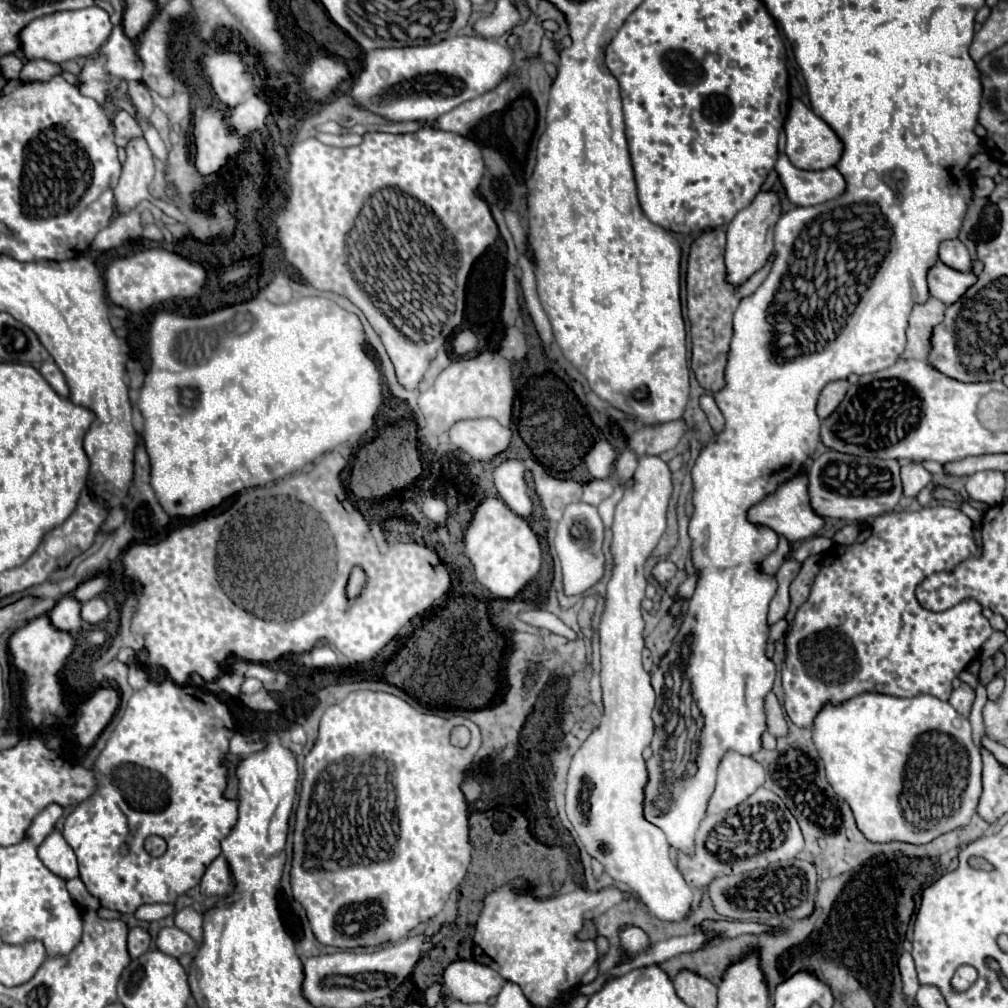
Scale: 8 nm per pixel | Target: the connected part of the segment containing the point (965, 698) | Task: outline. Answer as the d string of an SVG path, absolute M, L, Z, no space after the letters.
M962 684L958 690L952 692L950 700L948 700L960 714L968 716L970 714L970 708L972 708L972 702L974 702L974 690L968 686L968 684Z

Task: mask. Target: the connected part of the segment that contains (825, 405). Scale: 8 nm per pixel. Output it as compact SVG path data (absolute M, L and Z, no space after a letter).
M836 380L836 382L830 382L824 386L824 390L820 392L820 398L818 398L818 408L816 408L820 420L826 420L838 408L838 404L846 396L846 390L848 390L846 380Z

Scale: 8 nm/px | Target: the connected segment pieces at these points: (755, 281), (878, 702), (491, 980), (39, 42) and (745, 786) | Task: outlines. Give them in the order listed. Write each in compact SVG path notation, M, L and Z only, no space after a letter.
M710 230L698 236L690 248L688 258L688 274L686 274L686 286L688 286L688 318L692 326L692 370L696 374L698 384L708 392L718 392L726 386L724 380L724 368L728 362L730 352L730 340L732 340L732 314L738 308L740 300L754 294L756 288L766 280L770 274L774 254L768 258L768 262L752 274L744 284L734 286L726 280L728 270L724 264L724 252L726 252L726 234L724 230Z
M876 692L860 694L842 706L824 706L812 726L812 740L826 764L826 776L834 792L848 802L858 830L870 842L928 844L934 838L968 826L982 794L982 758L972 740L968 718L936 696L896 698Z
M454 960L444 970L444 984L450 994L466 1004L486 1002L504 986L504 978L496 974L492 968L478 964L474 960Z
M90 6L84 10L40 16L22 28L18 40L28 60L48 60L48 62L62 64L62 62L70 62L70 60L86 58L94 54L102 46L102 42L110 36L110 30L112 30L112 24L108 14L98 6Z
M728 750L718 766L718 784L708 798L706 814L720 814L738 806L758 786L764 784L764 768L752 756Z

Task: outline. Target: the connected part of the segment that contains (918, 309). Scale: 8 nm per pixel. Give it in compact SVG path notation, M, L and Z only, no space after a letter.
M928 298L922 304L914 304L908 320L908 344L900 358L914 358L914 360L926 360L930 350L930 334L932 326L936 326L944 318L944 302L938 298Z

